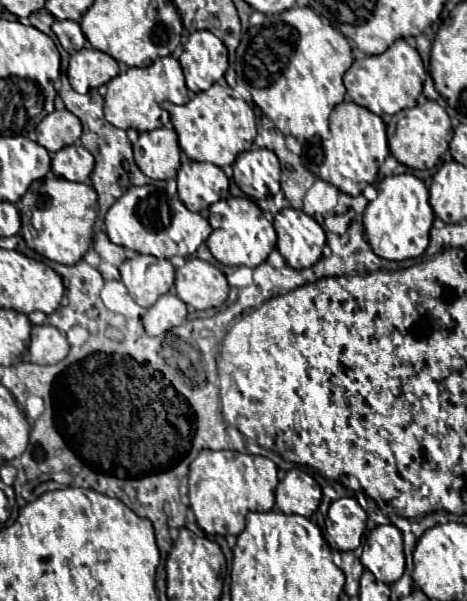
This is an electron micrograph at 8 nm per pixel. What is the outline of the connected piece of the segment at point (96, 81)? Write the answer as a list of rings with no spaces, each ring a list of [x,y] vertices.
[[[83,48],[81,52],[89,64],[87,78],[89,78],[91,88],[99,88],[101,84],[107,84],[111,78],[115,78],[119,74],[117,60],[113,60],[109,54],[99,52],[95,48]]]

